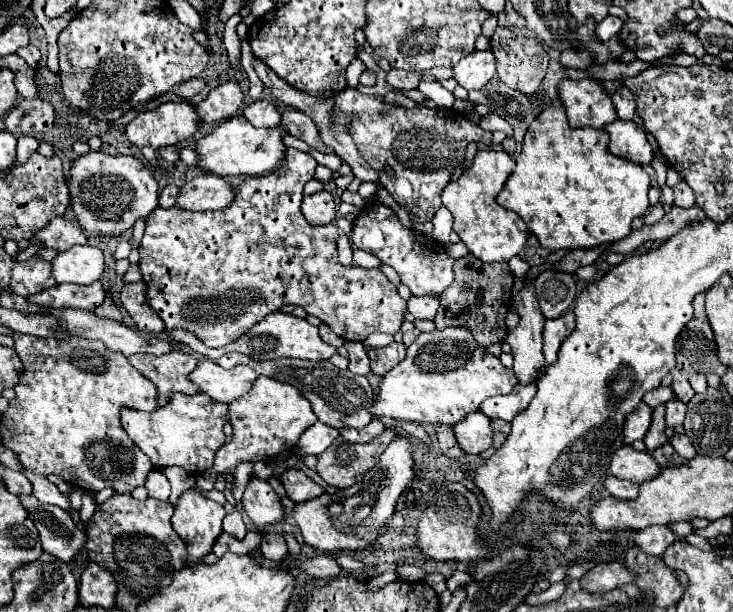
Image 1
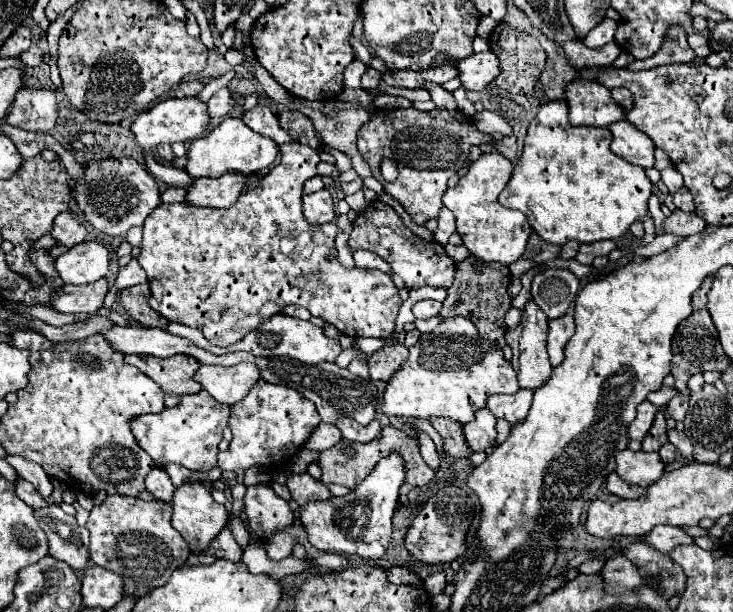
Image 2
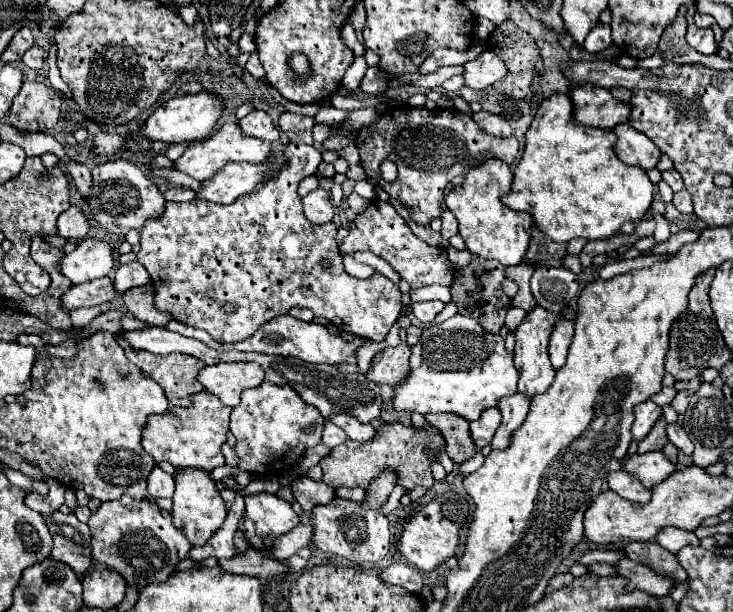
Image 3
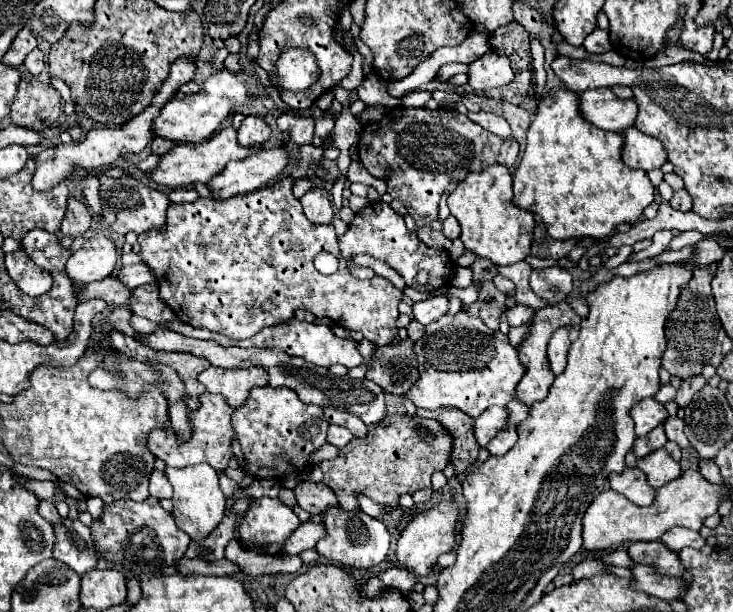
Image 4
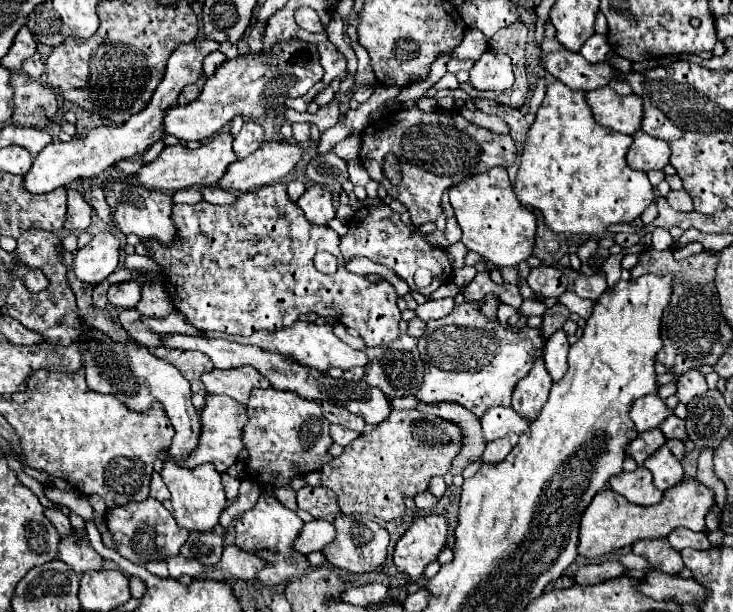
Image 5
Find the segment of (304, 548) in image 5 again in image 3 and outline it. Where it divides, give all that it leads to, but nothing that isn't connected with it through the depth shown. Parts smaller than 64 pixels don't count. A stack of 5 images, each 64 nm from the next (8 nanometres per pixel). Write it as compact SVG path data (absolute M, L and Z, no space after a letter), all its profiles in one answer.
M298 524L294 530L286 532L284 536L278 536L272 546L272 556L276 560L286 560L294 556L300 548L304 548L312 540L312 526L310 524Z

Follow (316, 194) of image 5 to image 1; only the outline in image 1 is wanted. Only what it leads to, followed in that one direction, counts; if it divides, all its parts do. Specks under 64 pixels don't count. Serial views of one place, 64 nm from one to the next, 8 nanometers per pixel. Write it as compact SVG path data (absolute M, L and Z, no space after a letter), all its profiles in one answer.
M326 190L312 196L304 196L302 214L312 226L326 226L336 218L336 202Z

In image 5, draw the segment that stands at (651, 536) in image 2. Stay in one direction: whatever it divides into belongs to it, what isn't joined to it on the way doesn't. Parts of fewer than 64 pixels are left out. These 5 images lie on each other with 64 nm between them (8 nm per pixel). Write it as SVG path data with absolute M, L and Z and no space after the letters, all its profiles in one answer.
M676 528L672 530L666 540L670 542L670 546L674 550L684 550L684 548L696 548L696 550L706 550L710 548L710 542L706 538L704 532L692 532L692 530L686 530L686 528Z

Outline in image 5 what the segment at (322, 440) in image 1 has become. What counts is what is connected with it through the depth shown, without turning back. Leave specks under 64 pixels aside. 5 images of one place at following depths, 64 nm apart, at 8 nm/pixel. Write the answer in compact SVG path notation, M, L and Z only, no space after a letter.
M330 426L330 436L332 436L332 440L334 440L336 444L348 446L358 434L352 432L352 430L348 430L348 428L342 428L342 426Z

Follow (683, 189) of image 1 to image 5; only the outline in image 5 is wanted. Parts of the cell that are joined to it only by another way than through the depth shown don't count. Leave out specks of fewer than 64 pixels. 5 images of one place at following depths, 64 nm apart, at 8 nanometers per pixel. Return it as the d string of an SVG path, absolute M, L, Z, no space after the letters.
M678 190L678 192L670 192L668 196L666 196L666 200L668 200L668 204L676 210L676 212L692 212L692 198L688 196L688 192L684 192L684 190Z

